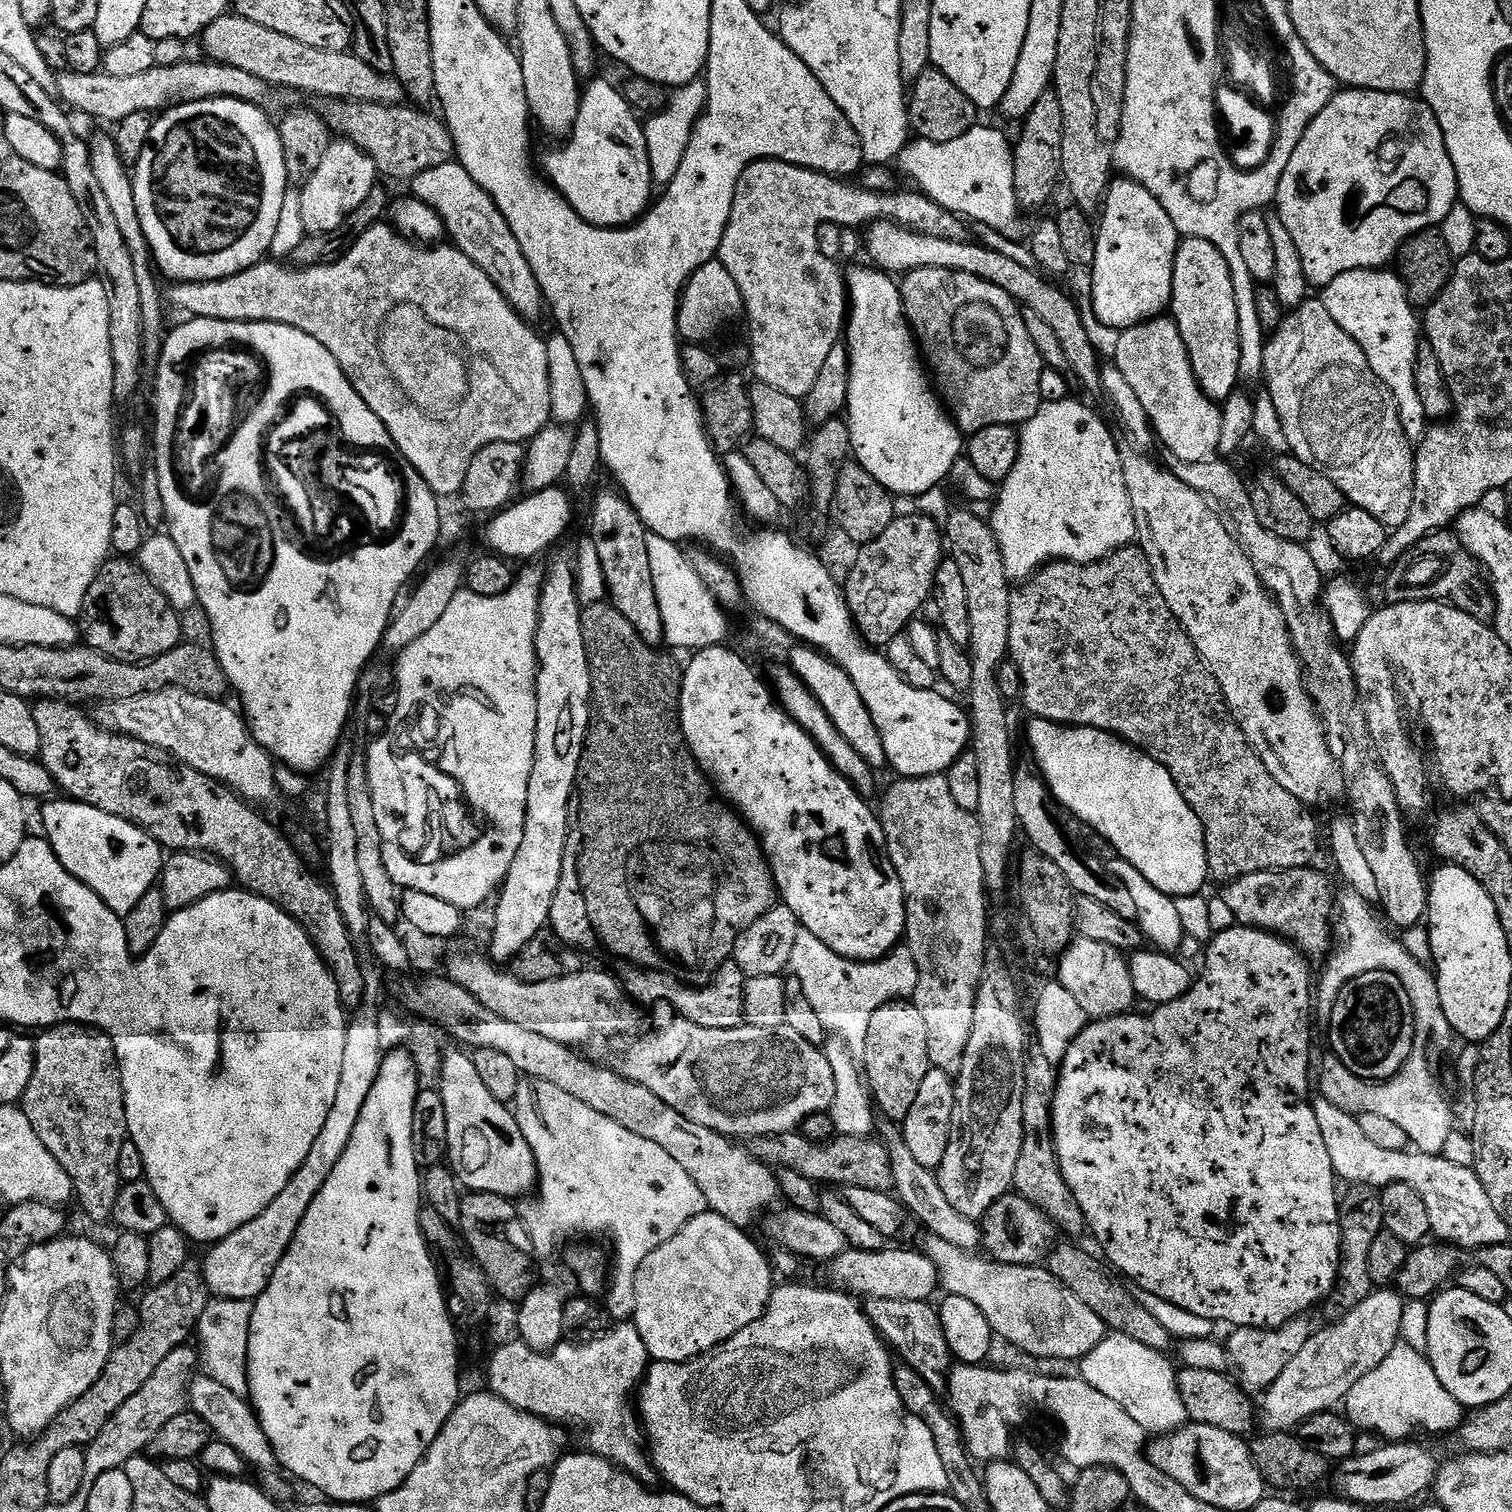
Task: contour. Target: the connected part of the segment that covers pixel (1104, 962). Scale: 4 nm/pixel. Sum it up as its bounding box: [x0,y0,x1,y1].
[1058,938,1138,1020]

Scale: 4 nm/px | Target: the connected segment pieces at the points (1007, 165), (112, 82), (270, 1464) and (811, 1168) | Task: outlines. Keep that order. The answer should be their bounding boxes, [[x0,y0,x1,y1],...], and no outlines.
[[898,126,1022,237],[56,62,270,126],[188,1374,277,1470],[750,1131,892,1192]]

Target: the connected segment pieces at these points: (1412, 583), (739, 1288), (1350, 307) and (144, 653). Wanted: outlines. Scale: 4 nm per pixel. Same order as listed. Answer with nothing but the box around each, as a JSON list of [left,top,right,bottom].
[[1384,530,1496,622],[634,1210,774,1364],[1322,268,1422,372],[78,558,182,664]]

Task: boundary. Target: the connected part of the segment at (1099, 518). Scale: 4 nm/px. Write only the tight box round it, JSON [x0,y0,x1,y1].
[966,398,1137,581]

